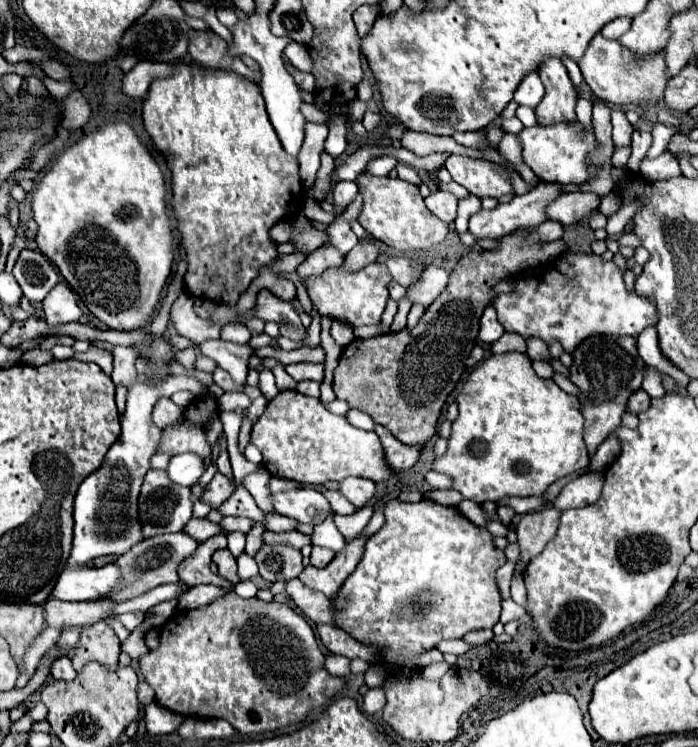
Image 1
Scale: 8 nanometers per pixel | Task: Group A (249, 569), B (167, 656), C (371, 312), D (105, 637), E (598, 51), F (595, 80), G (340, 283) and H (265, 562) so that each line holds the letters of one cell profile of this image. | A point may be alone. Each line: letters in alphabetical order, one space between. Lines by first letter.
A
B
C G
D
E F
H

